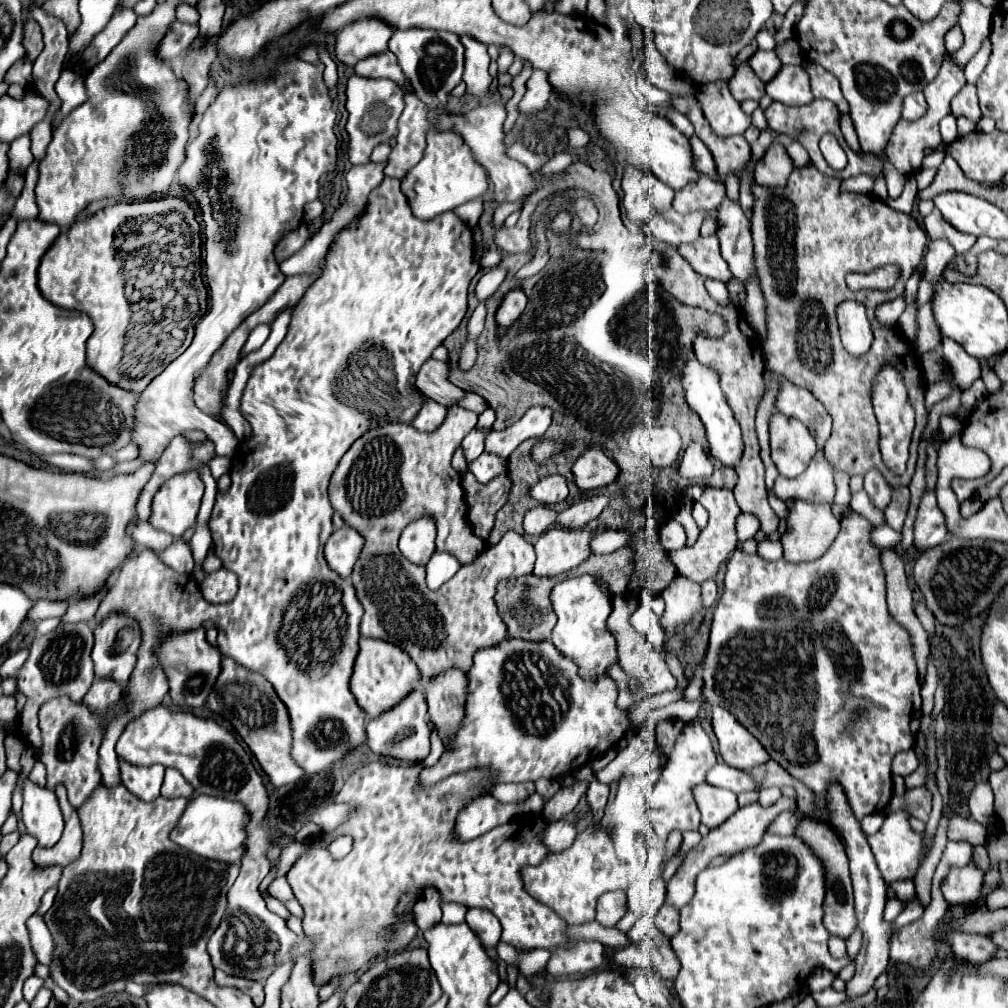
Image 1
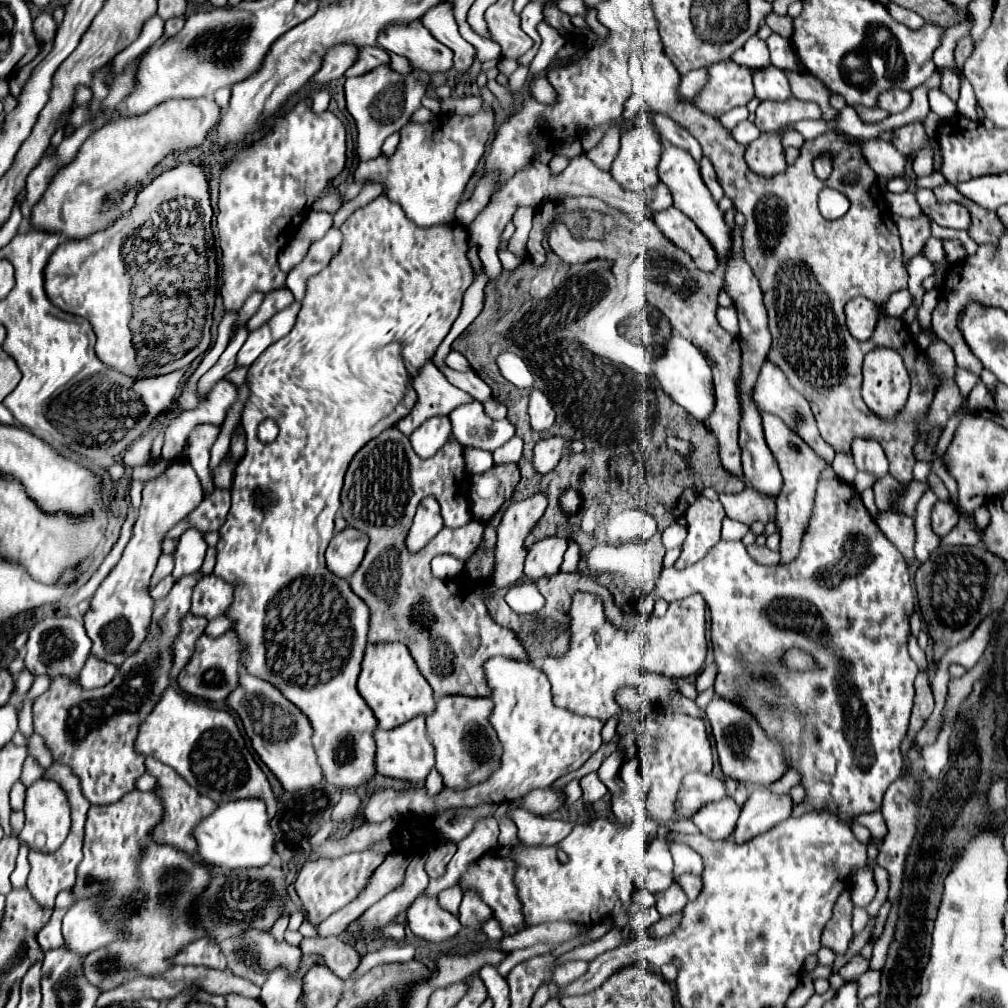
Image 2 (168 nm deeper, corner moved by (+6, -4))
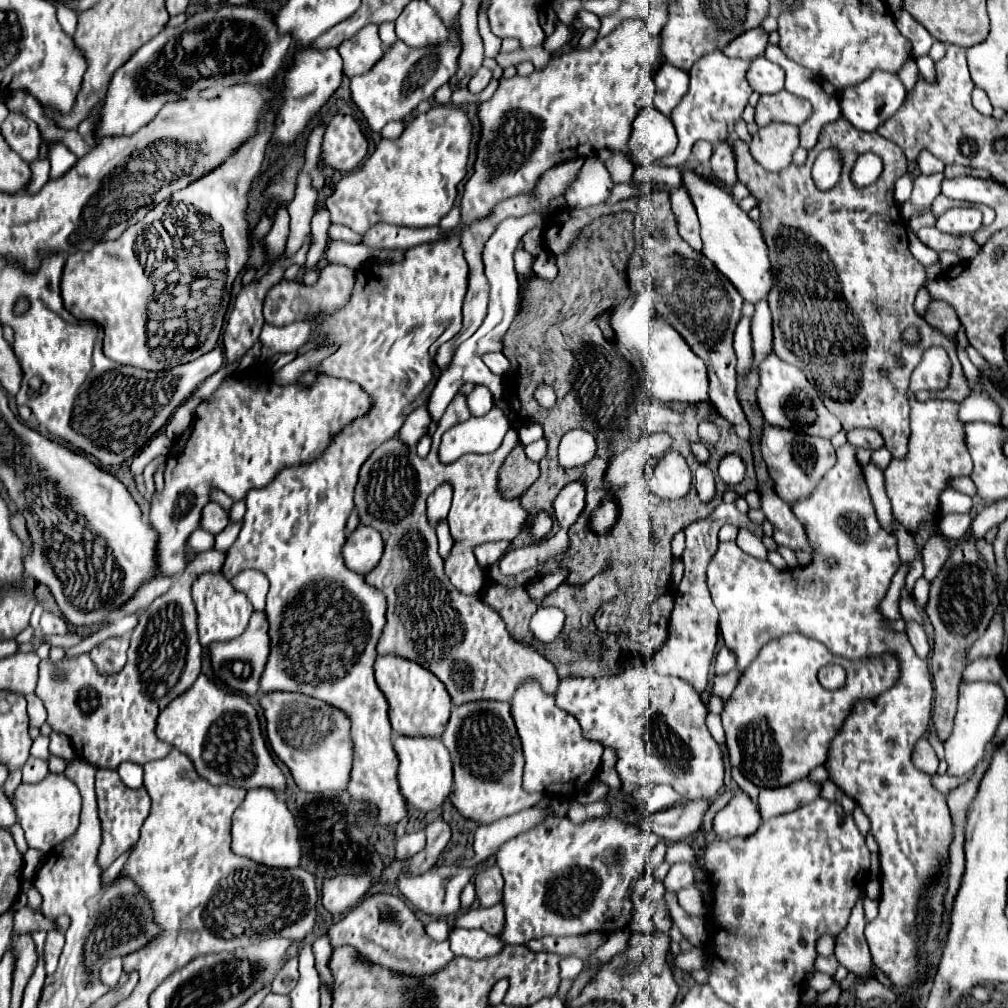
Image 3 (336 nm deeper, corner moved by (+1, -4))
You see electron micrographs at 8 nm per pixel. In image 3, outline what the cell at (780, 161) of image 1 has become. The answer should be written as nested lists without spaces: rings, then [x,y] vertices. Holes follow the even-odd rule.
[[[785,123],[761,127],[751,141],[753,159],[771,173],[779,173],[791,165],[791,157],[799,147],[799,129]]]

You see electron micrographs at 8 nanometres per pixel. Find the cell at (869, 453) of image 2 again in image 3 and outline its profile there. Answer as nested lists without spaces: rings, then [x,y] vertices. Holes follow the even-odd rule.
[[[853,429],[847,433],[847,441],[857,447],[857,449],[881,449],[883,447],[883,437],[875,429]]]

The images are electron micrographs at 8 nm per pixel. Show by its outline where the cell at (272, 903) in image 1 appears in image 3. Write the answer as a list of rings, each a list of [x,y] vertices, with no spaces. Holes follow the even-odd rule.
[[[323,935],[323,937],[319,937],[315,943],[313,943],[313,955],[315,955],[315,967],[317,967],[317,971],[319,971],[319,977],[321,977],[321,981],[329,987],[331,985],[331,973],[327,971],[327,959],[331,957],[331,945],[327,943],[327,937]]]

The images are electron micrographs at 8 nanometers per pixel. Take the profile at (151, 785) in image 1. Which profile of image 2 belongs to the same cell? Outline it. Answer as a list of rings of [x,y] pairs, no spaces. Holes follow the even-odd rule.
[[[202,571],[184,575],[174,583],[164,599],[154,603],[152,621],[142,647],[138,647],[138,653],[130,655],[130,659],[118,667],[112,683],[84,691],[76,679],[54,679],[50,689],[34,699],[34,731],[46,739],[56,763],[74,769],[82,781],[82,793],[92,805],[116,803],[122,795],[134,789],[136,779],[146,771],[144,755],[134,749],[136,735],[142,721],[162,699],[162,693],[172,681],[172,645],[178,637],[182,617],[190,611],[192,589],[202,577]]]

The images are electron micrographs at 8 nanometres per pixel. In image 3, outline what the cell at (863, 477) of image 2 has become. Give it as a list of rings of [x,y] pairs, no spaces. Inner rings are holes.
[[[885,447],[877,449],[877,451],[873,451],[873,455],[871,455],[871,463],[873,463],[875,467],[879,467],[881,471],[885,471],[885,467],[891,463],[891,453],[889,453]]]

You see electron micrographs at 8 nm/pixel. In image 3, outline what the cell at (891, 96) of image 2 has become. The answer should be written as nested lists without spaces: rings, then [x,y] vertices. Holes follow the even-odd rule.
[[[875,71],[875,75],[859,83],[859,87],[847,87],[847,91],[839,91],[839,103],[841,103],[843,117],[849,119],[861,131],[875,131],[879,123],[887,121],[903,105],[905,97],[907,97],[907,91],[903,83],[899,81],[899,77],[885,73],[885,71]]]

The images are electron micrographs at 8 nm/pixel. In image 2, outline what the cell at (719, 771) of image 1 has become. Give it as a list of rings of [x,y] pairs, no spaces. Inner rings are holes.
[[[688,773],[676,797],[676,815],[680,819],[692,819],[694,813],[706,803],[714,803],[726,797],[724,783],[714,775]]]

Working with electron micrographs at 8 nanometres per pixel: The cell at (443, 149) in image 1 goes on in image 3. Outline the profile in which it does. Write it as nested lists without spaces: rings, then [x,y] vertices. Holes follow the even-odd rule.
[[[435,105],[433,111],[419,115],[409,123],[405,133],[397,141],[381,141],[375,149],[375,157],[369,157],[359,173],[349,173],[335,185],[333,195],[327,199],[327,211],[331,213],[331,223],[341,223],[357,233],[365,233],[375,223],[391,223],[403,227],[431,227],[453,209],[457,197],[457,185],[467,175],[469,149],[473,139],[473,123],[459,107]]]

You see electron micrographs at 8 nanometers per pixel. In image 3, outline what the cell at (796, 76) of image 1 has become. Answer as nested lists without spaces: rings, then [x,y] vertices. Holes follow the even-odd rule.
[[[763,55],[759,59],[751,61],[751,67],[747,71],[747,81],[759,95],[781,91],[785,85],[785,73],[779,65],[767,61]]]

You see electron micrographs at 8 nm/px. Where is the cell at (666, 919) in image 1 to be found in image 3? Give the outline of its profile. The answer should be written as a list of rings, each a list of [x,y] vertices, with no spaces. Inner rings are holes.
[[[687,863],[673,865],[665,877],[665,889],[671,893],[679,893],[681,889],[693,885],[693,869]]]

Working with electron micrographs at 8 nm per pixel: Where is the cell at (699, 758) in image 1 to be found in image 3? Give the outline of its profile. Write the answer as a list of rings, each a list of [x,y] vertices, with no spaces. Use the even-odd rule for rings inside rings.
[[[633,655],[633,657],[625,659],[623,663],[619,663],[619,673],[617,675],[607,675],[607,677],[565,677],[565,679],[559,679],[559,687],[555,691],[555,701],[557,701],[559,709],[571,713],[581,723],[583,733],[585,733],[587,739],[593,739],[593,741],[599,741],[605,747],[615,747],[617,749],[617,755],[619,755],[617,771],[619,771],[619,777],[621,777],[625,793],[631,793],[639,785],[651,785],[651,783],[671,785],[683,799],[691,799],[691,797],[715,797],[721,791],[721,787],[723,787],[723,755],[721,755],[721,749],[719,749],[717,741],[711,737],[711,733],[705,727],[705,715],[707,715],[707,711],[705,711],[705,705],[701,701],[701,695],[685,679],[679,679],[679,677],[673,677],[673,675],[659,675],[659,673],[647,669],[641,657]],[[627,755],[637,755],[641,759],[641,761],[637,761],[637,767],[635,767],[635,771],[639,775],[633,775],[633,777],[629,775],[629,779],[627,779]]]

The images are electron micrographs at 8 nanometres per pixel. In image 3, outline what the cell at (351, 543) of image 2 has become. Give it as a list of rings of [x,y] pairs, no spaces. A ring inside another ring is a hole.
[[[359,525],[353,533],[347,535],[341,555],[347,569],[359,575],[367,575],[383,555],[383,539],[375,529]]]

